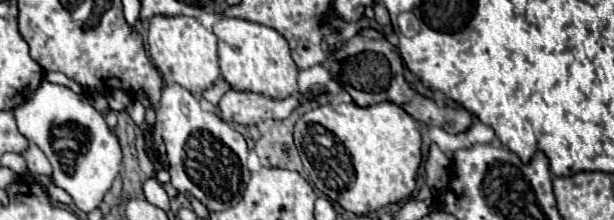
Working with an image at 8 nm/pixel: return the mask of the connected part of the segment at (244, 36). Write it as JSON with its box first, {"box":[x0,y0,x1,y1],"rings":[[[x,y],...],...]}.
{"box":[212,17,298,99],"rings":[[[234,17],[218,19],[212,31],[218,37],[218,57],[222,77],[230,83],[232,89],[260,93],[270,99],[286,99],[298,93],[296,83],[298,69],[290,57],[288,41],[278,31],[260,23]]]}

